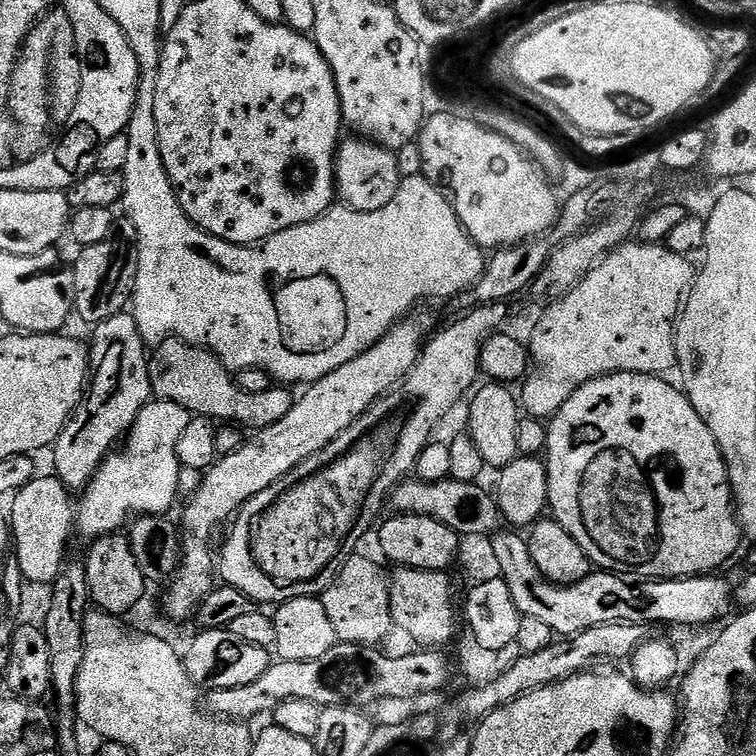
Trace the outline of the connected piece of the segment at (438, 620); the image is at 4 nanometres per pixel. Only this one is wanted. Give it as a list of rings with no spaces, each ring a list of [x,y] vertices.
[[[397,567],[390,576],[392,585],[392,619],[397,629],[401,628],[410,639],[413,645],[419,646],[424,650],[436,650],[440,644],[448,644],[452,640],[452,635],[456,632],[456,616],[458,620],[458,602],[452,597],[452,584],[448,581],[449,573],[427,572],[426,570],[418,570],[417,568],[401,568]]]

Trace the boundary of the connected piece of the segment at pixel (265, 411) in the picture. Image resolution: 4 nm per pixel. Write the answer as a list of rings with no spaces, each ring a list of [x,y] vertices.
[[[165,338],[155,345],[148,361],[153,397],[158,400],[174,402],[178,406],[185,408],[187,412],[192,413],[193,417],[207,416],[213,422],[237,420],[238,423],[252,428],[248,430],[269,428],[274,426],[274,422],[282,422],[282,418],[286,418],[286,414],[290,414],[294,403],[294,396],[288,393],[291,391],[280,390],[284,392],[279,392],[279,390],[273,390],[271,392],[263,392],[262,394],[250,394],[246,390],[242,390],[239,384],[236,383],[233,373],[224,364],[223,359],[217,353],[215,356],[214,353],[207,352],[204,348],[207,347],[197,346],[195,343],[175,338]]]

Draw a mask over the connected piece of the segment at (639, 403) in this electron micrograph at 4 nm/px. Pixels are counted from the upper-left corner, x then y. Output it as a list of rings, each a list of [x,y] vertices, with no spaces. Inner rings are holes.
[[[615,372],[609,376],[599,376],[586,382],[555,416],[551,417],[548,429],[546,449],[546,467],[548,470],[548,508],[551,515],[560,523],[578,546],[587,554],[597,569],[613,574],[627,574],[632,578],[660,578],[679,580],[681,576],[702,576],[715,573],[736,552],[740,544],[742,529],[734,507],[732,486],[728,482],[728,468],[724,464],[724,455],[720,452],[714,434],[706,422],[694,410],[687,396],[679,387],[667,384],[663,375],[651,376],[637,372]]]

